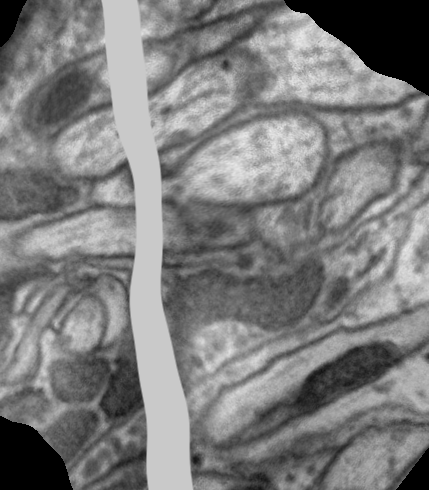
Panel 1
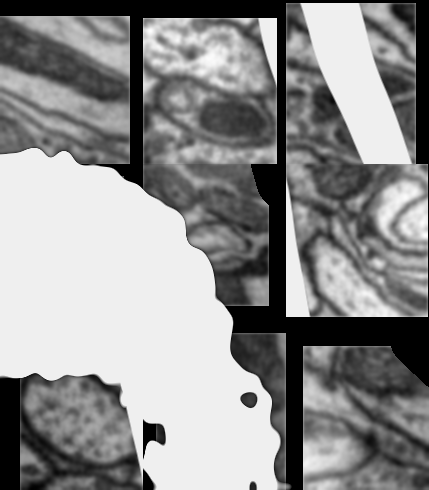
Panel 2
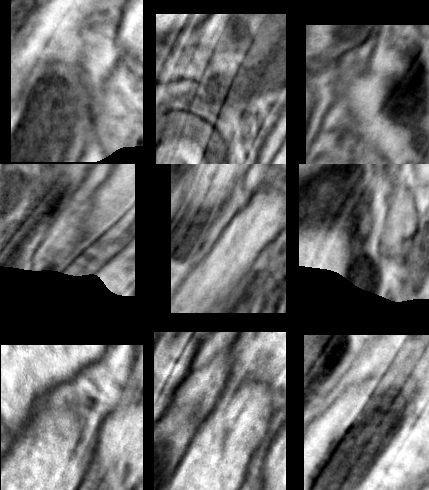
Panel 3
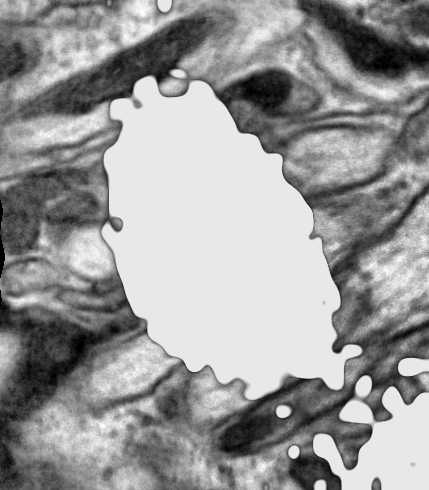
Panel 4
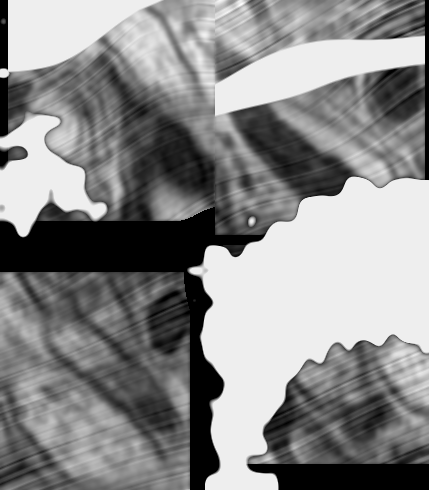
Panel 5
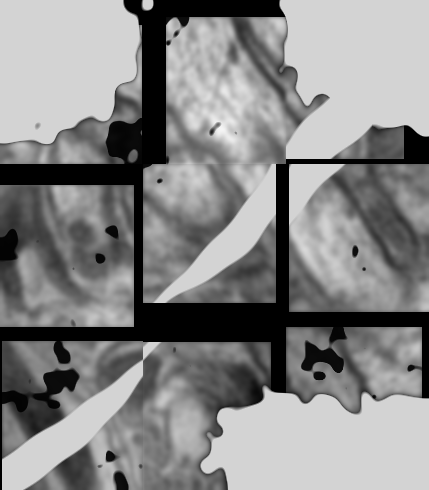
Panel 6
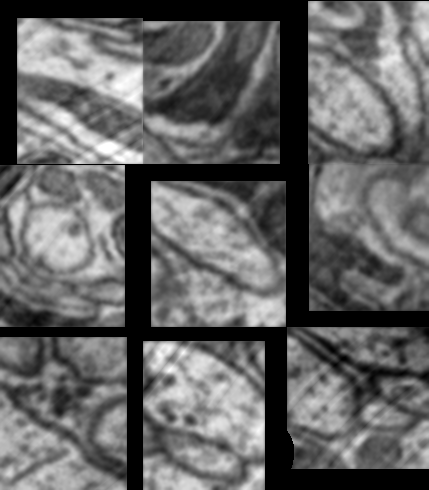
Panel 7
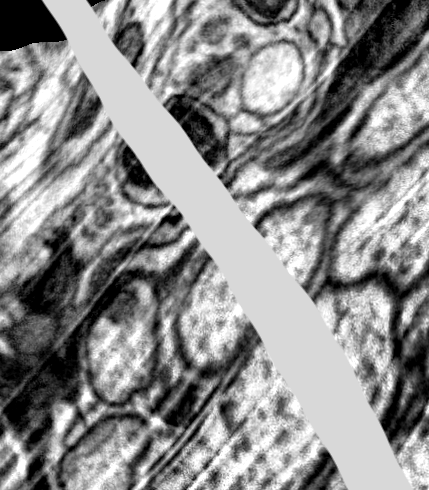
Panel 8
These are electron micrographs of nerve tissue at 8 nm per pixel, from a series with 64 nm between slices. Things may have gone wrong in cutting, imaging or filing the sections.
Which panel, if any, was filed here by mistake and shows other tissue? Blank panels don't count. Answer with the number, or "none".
none

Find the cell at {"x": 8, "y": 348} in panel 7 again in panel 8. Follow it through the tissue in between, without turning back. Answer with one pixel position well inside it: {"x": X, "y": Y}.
{"x": 97, "y": 485}

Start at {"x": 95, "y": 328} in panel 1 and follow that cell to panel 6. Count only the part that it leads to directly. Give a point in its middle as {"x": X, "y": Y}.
{"x": 192, "y": 437}

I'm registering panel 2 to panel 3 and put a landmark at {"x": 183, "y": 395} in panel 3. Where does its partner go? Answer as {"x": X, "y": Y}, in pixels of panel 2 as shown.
{"x": 159, "y": 105}

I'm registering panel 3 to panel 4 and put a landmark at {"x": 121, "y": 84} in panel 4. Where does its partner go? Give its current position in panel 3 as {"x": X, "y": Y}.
{"x": 326, "y": 479}

